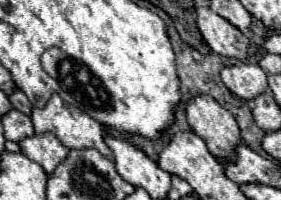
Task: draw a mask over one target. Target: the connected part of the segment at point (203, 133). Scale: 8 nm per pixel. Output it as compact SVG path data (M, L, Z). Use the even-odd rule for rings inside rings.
M196 94L186 102L186 118L194 134L198 134L212 156L230 158L232 150L238 146L240 130L234 116L224 110L212 96Z

